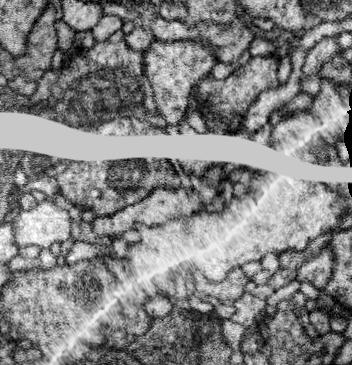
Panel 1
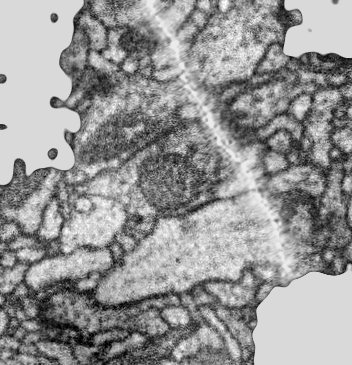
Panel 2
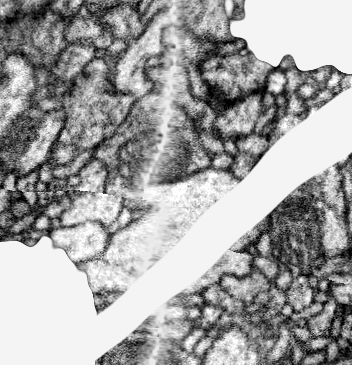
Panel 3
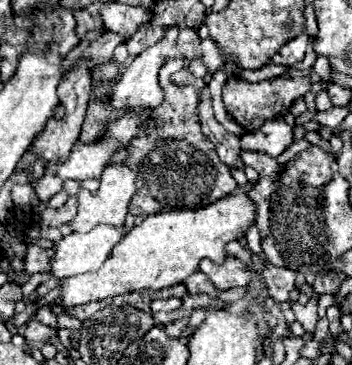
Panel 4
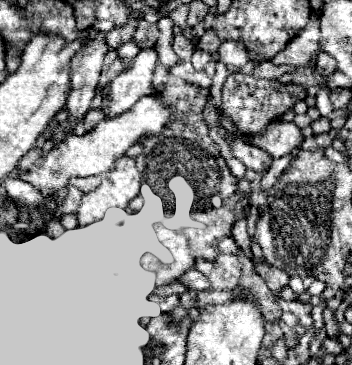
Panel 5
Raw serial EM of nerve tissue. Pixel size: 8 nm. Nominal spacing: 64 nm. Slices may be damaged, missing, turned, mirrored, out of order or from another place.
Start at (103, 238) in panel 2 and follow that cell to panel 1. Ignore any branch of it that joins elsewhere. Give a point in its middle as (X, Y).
(47, 225)

